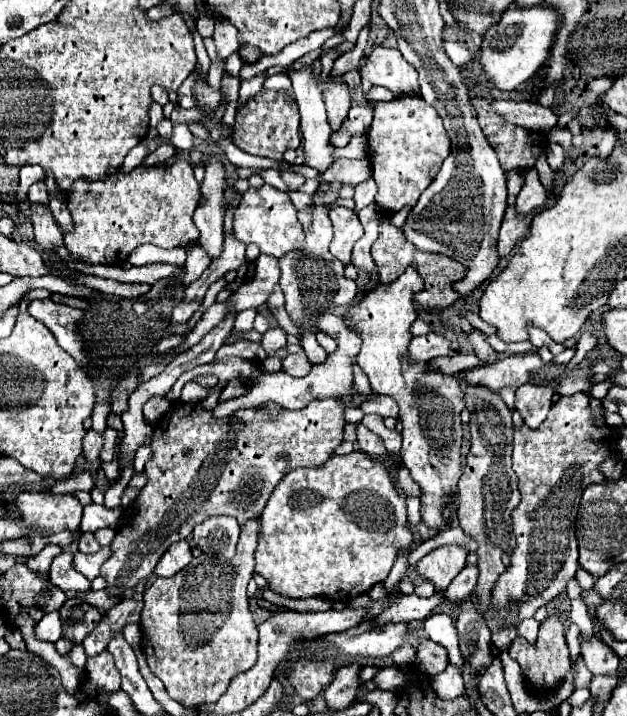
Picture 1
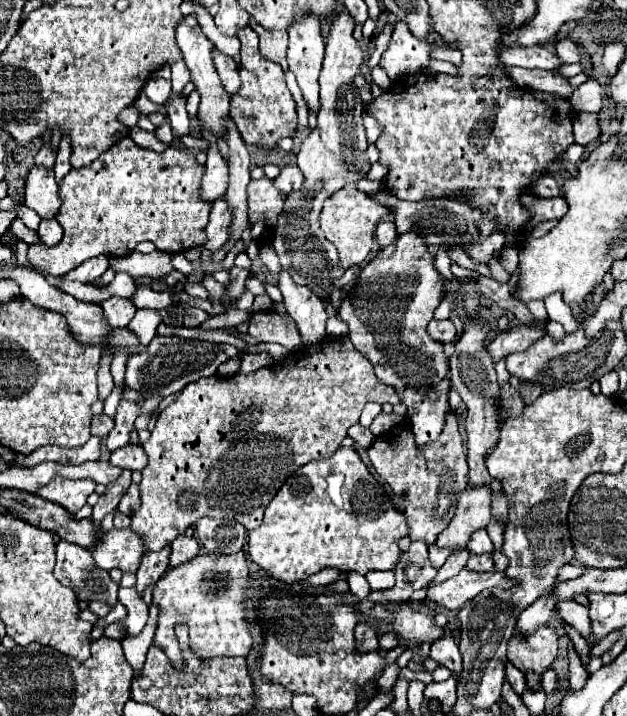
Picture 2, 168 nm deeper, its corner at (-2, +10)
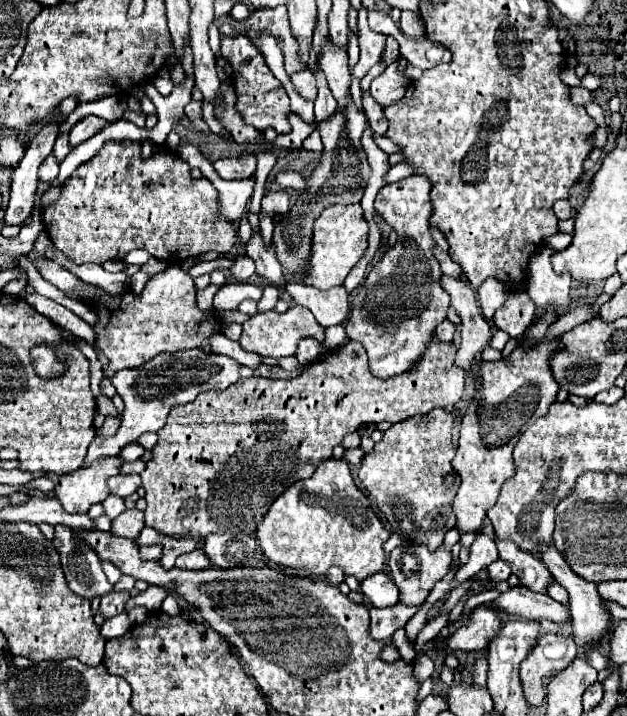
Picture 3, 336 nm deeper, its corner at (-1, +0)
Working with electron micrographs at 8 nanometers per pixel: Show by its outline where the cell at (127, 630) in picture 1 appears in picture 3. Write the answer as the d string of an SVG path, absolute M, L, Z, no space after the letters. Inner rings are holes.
M150 585L146 591L130 597L125 605L125 610L130 610L137 605L143 605L150 611L158 611L167 595L162 587Z

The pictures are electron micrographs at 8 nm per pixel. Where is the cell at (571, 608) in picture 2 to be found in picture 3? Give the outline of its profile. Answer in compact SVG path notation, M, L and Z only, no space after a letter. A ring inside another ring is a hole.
M525 586L509 588L507 592L501 592L493 604L495 610L505 614L515 614L527 620L551 620L551 622L567 622L571 618L571 610L565 604L555 602L549 594L537 594L527 590Z

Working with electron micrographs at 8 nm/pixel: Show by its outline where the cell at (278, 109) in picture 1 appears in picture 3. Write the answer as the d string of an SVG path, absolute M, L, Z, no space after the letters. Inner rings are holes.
M223 38L221 56L233 66L233 88L237 94L235 110L241 114L245 124L251 124L259 132L273 128L277 134L289 134L289 96L281 82L269 70L263 54L247 38Z

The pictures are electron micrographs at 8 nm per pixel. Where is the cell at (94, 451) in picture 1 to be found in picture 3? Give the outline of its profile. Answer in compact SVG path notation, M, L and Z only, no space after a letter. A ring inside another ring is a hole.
M109 416L109 418L105 418L105 422L103 422L103 426L97 430L97 436L103 436L103 438L109 438L109 436L113 436L115 432L117 432L117 428L121 426L121 422L119 422L119 418L113 418L113 416Z

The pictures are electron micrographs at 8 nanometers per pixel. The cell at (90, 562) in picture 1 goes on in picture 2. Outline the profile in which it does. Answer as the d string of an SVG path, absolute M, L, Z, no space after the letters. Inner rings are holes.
M112 528L102 536L102 540L96 542L92 556L96 564L104 570L120 568L122 572L136 574L144 556L146 544L142 542L142 536L136 536L132 530L118 530Z

